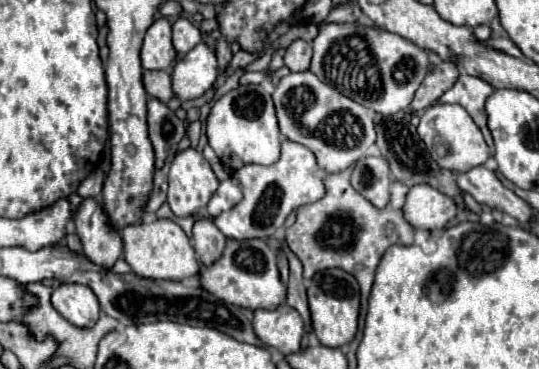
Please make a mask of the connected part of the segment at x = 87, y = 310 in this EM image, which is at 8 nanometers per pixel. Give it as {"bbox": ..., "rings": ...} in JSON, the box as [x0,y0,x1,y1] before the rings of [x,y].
{"bbox":[51,284,99,328],"rings":[[[61,284],[51,296],[53,308],[77,328],[93,328],[99,320],[99,302],[83,284]]]}

